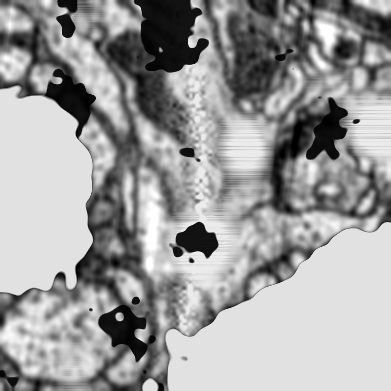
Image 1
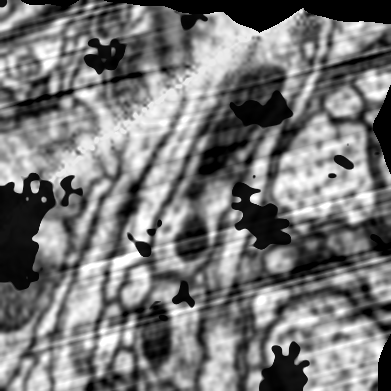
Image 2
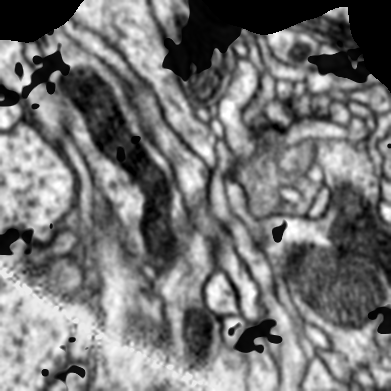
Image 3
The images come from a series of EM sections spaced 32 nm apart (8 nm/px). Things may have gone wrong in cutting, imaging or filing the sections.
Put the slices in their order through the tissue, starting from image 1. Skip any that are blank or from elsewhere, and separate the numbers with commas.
1, 3, 2

